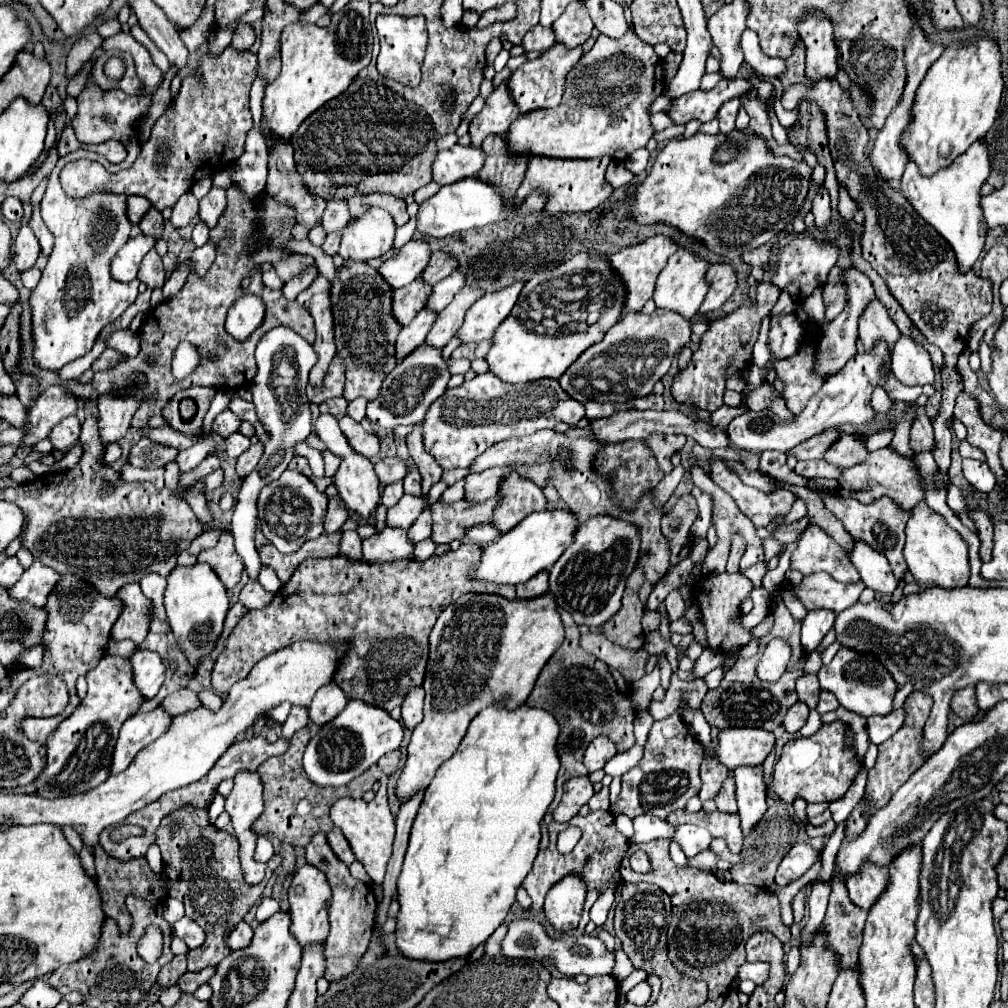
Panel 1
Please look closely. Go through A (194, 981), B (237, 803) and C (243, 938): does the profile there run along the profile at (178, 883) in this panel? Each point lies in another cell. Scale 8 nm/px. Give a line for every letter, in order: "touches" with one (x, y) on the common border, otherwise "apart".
A: touches (201, 968)
B: touches (242, 867)
C: touches (229, 935)

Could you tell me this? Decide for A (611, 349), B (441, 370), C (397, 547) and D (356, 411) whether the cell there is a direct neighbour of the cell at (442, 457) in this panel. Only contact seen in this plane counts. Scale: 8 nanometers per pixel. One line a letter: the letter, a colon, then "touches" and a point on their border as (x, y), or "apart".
A: touches (568, 393)
B: touches (431, 404)
C: apart
D: apart

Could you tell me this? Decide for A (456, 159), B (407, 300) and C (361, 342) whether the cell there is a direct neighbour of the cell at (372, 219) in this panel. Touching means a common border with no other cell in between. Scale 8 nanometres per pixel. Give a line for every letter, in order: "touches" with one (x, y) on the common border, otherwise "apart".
A: apart
B: apart
C: touches (356, 260)

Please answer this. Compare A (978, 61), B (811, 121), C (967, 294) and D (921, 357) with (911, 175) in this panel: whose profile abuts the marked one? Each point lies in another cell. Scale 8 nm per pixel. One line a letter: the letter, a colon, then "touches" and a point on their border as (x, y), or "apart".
A: touches (948, 163)
B: apart
C: touches (936, 230)
D: apart

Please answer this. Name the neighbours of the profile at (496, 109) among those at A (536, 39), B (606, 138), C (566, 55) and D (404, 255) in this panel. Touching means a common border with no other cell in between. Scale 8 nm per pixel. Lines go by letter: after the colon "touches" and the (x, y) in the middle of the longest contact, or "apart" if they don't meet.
A: apart
B: touches (512, 121)
C: touches (512, 98)
D: apart

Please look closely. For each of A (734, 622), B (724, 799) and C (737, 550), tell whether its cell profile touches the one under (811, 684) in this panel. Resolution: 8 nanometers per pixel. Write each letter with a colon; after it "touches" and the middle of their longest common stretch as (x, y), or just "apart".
A: apart
B: apart
C: apart

